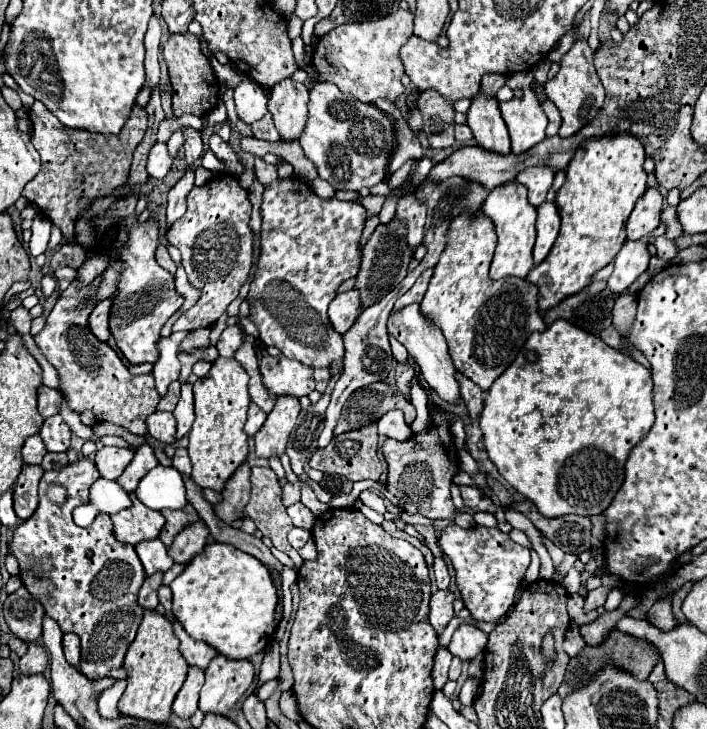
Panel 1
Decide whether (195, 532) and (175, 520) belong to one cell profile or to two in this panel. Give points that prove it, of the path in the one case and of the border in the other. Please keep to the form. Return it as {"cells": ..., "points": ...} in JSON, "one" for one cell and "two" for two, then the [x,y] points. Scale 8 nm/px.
{"cells":"two","points":[[167,548],[172,545],[176,535],[186,525],[201,520]]}

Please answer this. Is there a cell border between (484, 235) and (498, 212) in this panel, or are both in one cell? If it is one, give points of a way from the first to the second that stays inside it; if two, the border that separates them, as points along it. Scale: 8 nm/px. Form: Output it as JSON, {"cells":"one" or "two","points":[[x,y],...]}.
{"cells":"two","points":[[481,210],[489,220],[492,220],[493,228],[497,235],[493,259],[489,266],[489,276],[493,280],[520,277]]}

